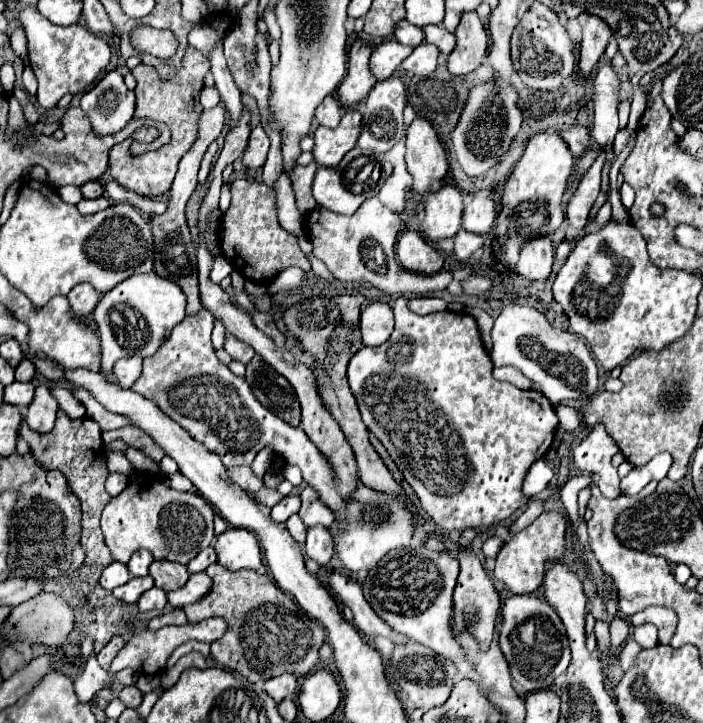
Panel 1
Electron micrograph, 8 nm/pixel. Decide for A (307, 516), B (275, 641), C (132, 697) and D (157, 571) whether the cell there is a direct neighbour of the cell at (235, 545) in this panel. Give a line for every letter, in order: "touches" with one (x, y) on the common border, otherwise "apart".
A: apart
B: touches (235, 570)
C: apart
D: apart

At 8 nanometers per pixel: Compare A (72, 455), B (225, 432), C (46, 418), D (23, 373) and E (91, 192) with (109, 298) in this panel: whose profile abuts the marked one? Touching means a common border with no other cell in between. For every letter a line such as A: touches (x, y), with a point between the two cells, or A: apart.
A: apart
B: touches (166, 339)
C: apart
D: apart
E: apart

